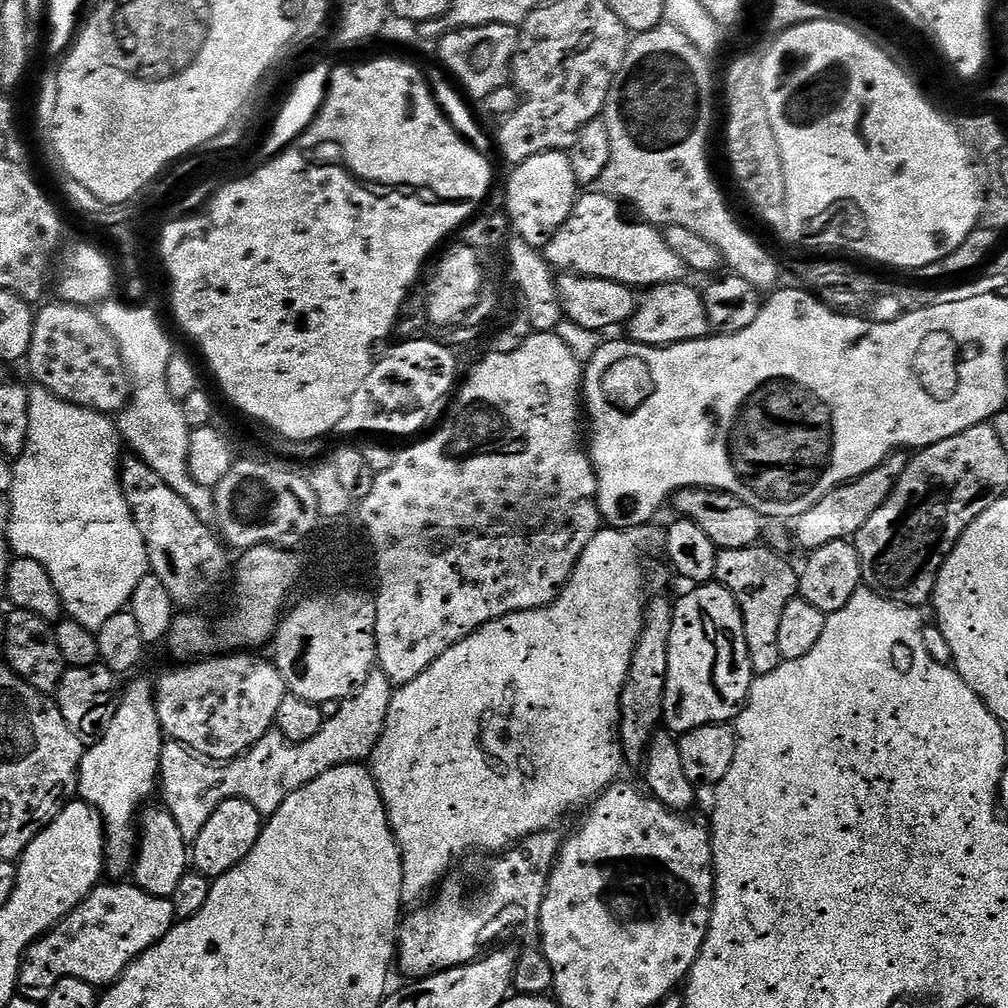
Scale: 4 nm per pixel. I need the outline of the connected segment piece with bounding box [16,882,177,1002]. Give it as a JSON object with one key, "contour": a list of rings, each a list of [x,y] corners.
{"contour":[[[132,882],[108,883],[112,884],[97,884],[73,912],[24,951],[16,979],[18,995],[43,1002],[62,978],[78,978],[93,986],[111,986],[177,923],[169,897],[143,892]]]}

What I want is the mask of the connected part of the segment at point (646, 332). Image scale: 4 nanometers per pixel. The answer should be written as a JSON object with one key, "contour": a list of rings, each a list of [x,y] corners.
{"contour":[[[691,283],[659,284],[647,289],[639,297],[636,312],[626,325],[627,339],[634,344],[645,344],[651,348],[665,348],[691,340],[703,340],[710,329],[706,318],[704,297],[691,288]]]}

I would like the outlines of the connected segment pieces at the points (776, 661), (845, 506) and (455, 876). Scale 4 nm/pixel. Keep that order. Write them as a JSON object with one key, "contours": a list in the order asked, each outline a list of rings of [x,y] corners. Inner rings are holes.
{"contours":[[[[768,546],[720,550],[716,557],[718,564],[715,583],[730,590],[730,594],[734,594],[734,602],[738,602],[753,673],[756,676],[765,676],[770,674],[770,670],[778,670],[782,662],[778,650],[778,626],[782,622],[786,606],[790,606],[790,602],[797,599],[800,590],[799,571],[795,567],[792,569],[787,555]]],[[[907,451],[893,452],[874,470],[870,470],[859,476],[857,480],[851,480],[848,484],[838,486],[830,494],[826,494],[826,498],[822,498],[822,502],[810,506],[810,510],[806,510],[806,514],[796,517],[794,521],[795,543],[797,540],[804,550],[811,550],[818,546],[826,546],[826,542],[831,540],[846,540],[855,537],[856,532],[862,530],[862,526],[866,526],[866,518],[870,518],[870,514],[874,514],[874,510],[878,510],[878,506],[882,506],[882,502],[886,502],[896,480],[906,470],[909,459]]],[[[552,830],[536,832],[502,852],[472,854],[464,858],[469,860],[461,859],[439,881],[438,891],[431,897],[432,905],[403,917],[396,941],[396,960],[398,968],[400,964],[401,970],[409,976],[407,979],[425,980],[427,976],[457,968],[459,964],[471,964],[478,954],[492,946],[487,944],[502,939],[515,928],[520,928],[520,936],[526,943],[532,944],[535,940],[537,943],[540,907],[562,843],[556,834]]]]}

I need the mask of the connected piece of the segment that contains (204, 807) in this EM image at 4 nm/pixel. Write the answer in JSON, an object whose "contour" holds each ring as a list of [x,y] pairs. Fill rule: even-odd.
{"contour":[[[379,668],[372,670],[366,682],[354,695],[342,701],[335,717],[325,720],[322,729],[306,742],[290,744],[278,731],[267,732],[260,741],[235,760],[213,762],[191,752],[182,742],[165,739],[160,759],[158,796],[163,807],[178,825],[182,838],[189,842],[202,834],[202,826],[210,822],[210,814],[227,800],[245,800],[267,818],[286,802],[294,790],[314,782],[334,766],[359,763],[371,757],[389,712],[394,686]]]}

